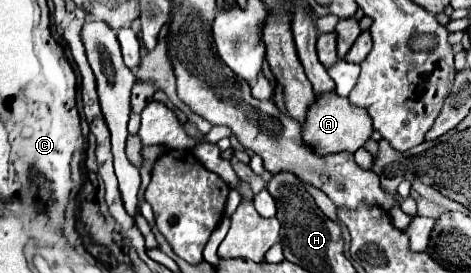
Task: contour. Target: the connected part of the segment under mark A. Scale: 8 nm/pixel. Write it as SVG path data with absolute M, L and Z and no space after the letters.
M335 92L317 96L315 104L309 108L307 122L303 124L303 138L307 144L311 144L319 154L329 152L355 152L365 144L365 140L371 136L373 124L369 120L369 112L365 108L353 106L347 98L337 96Z

